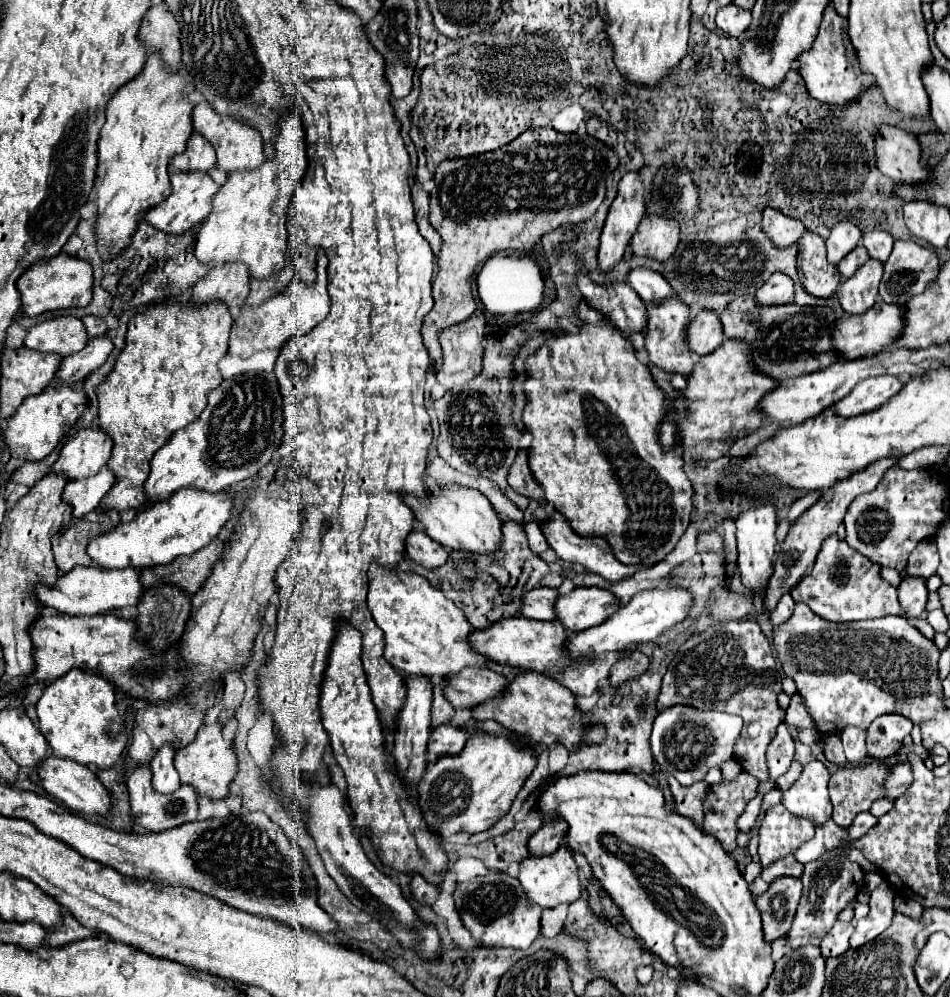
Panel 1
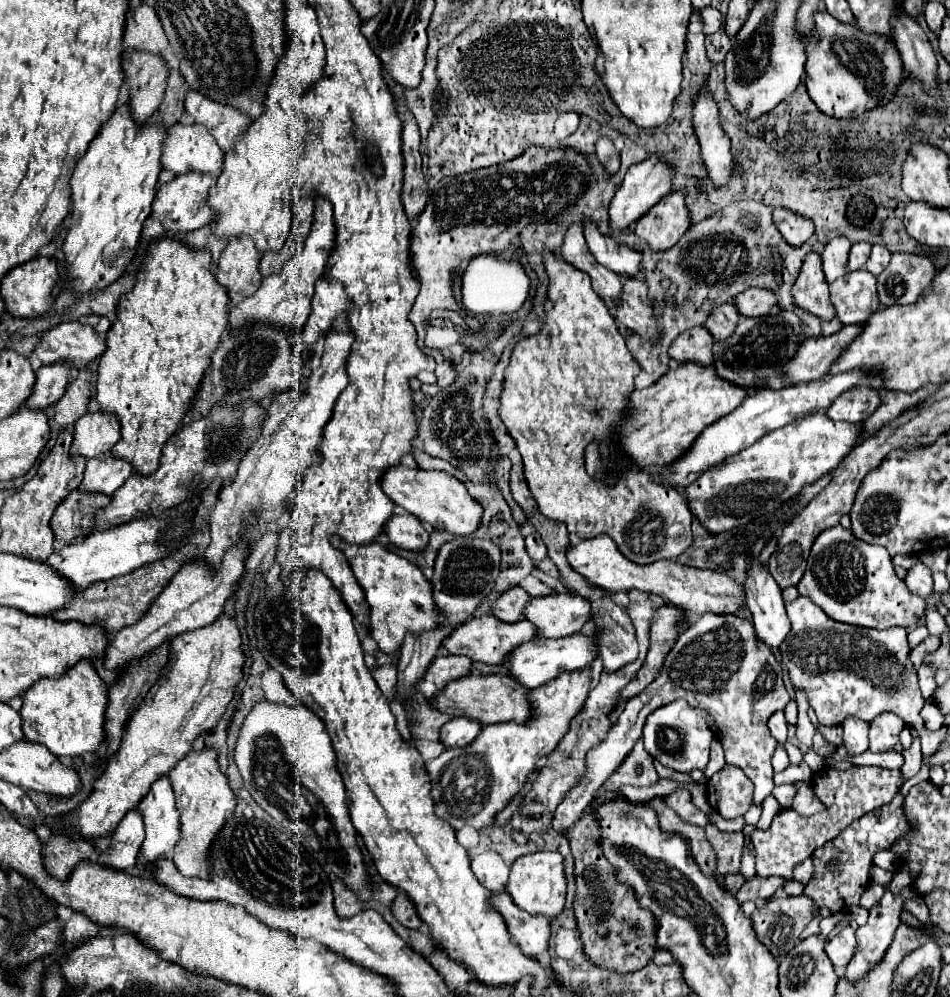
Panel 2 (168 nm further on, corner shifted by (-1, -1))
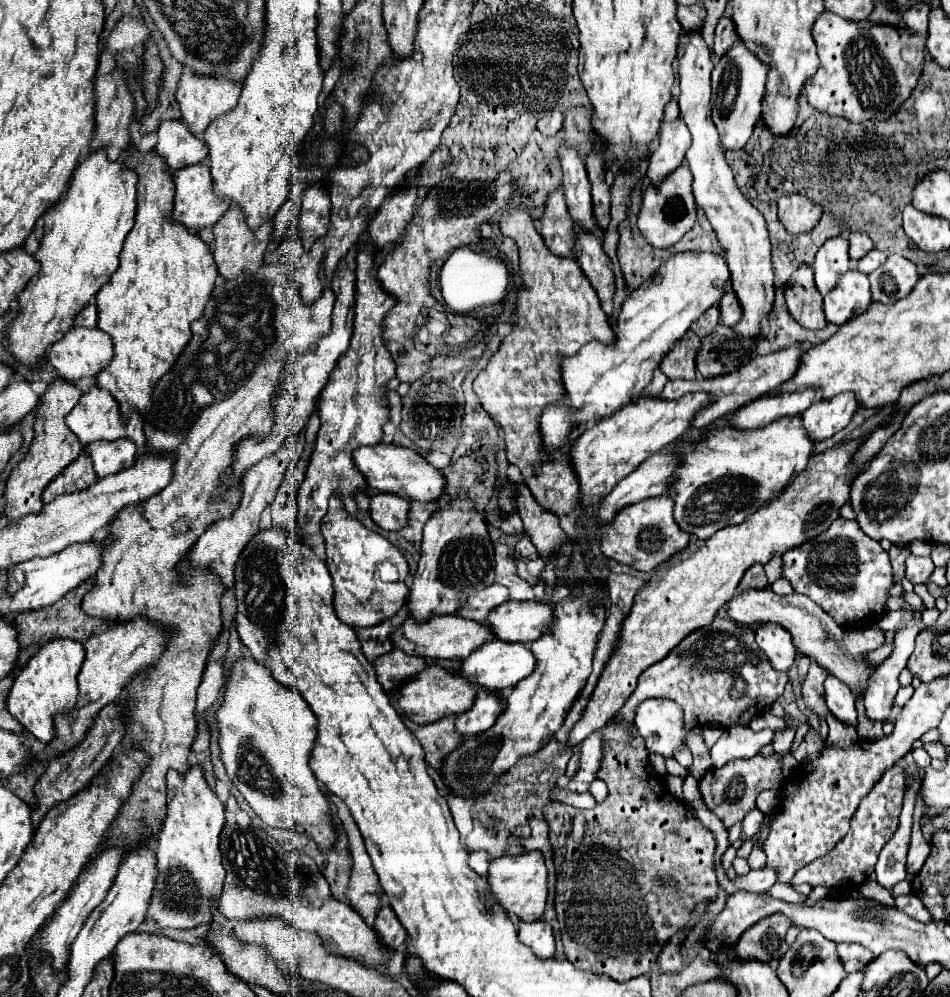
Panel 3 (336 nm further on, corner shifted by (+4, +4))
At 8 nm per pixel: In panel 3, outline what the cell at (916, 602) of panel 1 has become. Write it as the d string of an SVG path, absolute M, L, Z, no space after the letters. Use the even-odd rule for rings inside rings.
M909 556L907 558L907 574L905 578L909 578L913 584L925 584L933 572L933 562L929 556Z

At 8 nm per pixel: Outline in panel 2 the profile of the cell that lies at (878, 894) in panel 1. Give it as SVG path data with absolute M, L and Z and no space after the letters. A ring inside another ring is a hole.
M886 889L882 899L876 901L874 907L870 909L868 923L858 927L856 931L858 945L854 957L846 967L846 977L850 981L858 981L860 977L864 977L864 973L882 959L900 923L900 913L902 913L902 899L894 897Z

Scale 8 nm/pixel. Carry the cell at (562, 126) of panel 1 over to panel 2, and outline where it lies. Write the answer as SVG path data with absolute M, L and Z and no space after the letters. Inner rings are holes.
M572 111L562 113L562 115L558 117L558 121L556 121L554 137L556 137L558 141L566 139L566 137L570 137L570 135L578 129L578 125L580 125L580 115L578 115L578 113L572 113Z

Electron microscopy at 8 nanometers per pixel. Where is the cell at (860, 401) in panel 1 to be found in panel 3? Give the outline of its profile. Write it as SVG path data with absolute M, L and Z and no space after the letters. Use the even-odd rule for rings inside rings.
M853 392L837 394L833 400L817 400L805 412L801 412L803 428L813 442L823 442L843 430L857 410Z

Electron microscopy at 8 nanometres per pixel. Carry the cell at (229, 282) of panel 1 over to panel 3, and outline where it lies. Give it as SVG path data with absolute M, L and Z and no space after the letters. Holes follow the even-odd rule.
M231 204L229 210L221 216L221 220L213 226L213 234L215 234L215 264L219 274L229 280L241 272L255 272L261 264L263 264L263 256L265 256L265 248L271 242L271 232L273 232L273 220L263 222L257 230L251 230L245 222L245 216L241 212L241 208L237 204Z

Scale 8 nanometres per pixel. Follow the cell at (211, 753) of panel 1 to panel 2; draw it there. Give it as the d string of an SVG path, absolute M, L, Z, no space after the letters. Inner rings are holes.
M204 747L202 751L190 751L170 773L168 773L174 793L176 793L176 809L180 811L182 839L172 851L172 861L178 871L186 877L206 877L206 851L216 837L218 829L222 829L224 821L234 813L236 797L228 785L226 775L218 765L218 751L212 747Z

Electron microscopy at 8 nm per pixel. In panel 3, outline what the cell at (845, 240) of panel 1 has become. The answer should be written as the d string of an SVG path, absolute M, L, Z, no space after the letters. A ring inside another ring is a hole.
M833 238L827 240L819 252L815 254L813 272L815 272L815 284L817 290L825 296L831 290L837 288L841 276L849 270L849 254L847 254L847 240L845 238Z

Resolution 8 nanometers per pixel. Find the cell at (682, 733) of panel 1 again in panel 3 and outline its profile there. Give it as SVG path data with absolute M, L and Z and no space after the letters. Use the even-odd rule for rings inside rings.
M671 700L641 702L635 708L635 726L645 738L647 750L663 758L673 756L673 750L683 746L683 736L689 734L681 724L681 708Z

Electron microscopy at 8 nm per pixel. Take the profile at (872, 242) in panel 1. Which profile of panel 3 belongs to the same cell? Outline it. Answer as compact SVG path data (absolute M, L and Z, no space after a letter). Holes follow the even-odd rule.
M871 250L867 256L863 256L863 258L857 262L857 270L863 272L863 274L871 274L871 272L877 270L885 260L887 260L887 254L883 254L883 252L879 252L879 250Z

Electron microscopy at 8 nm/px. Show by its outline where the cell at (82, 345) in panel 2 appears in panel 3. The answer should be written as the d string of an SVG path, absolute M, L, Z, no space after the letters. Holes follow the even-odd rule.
M73 326L57 344L53 344L53 348L49 348L47 352L47 360L55 366L57 374L69 382L77 382L81 380L83 376L89 376L89 378L95 378L97 372L101 372L109 360L113 356L113 344L109 340L109 336L105 332L101 332L99 328L79 328L79 326Z

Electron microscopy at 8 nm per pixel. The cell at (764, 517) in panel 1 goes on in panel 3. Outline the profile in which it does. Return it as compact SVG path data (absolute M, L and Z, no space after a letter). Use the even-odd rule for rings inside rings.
M761 624L755 636L759 648L767 654L773 670L789 672L789 668L795 664L797 658L797 648L793 646L789 632L775 624Z

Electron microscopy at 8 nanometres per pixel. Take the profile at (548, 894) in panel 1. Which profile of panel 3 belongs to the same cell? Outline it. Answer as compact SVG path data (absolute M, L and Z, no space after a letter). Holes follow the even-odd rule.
M527 852L519 856L501 856L489 864L489 896L491 904L501 904L509 914L515 914L523 922L535 922L543 916L547 900L547 868L541 852Z

